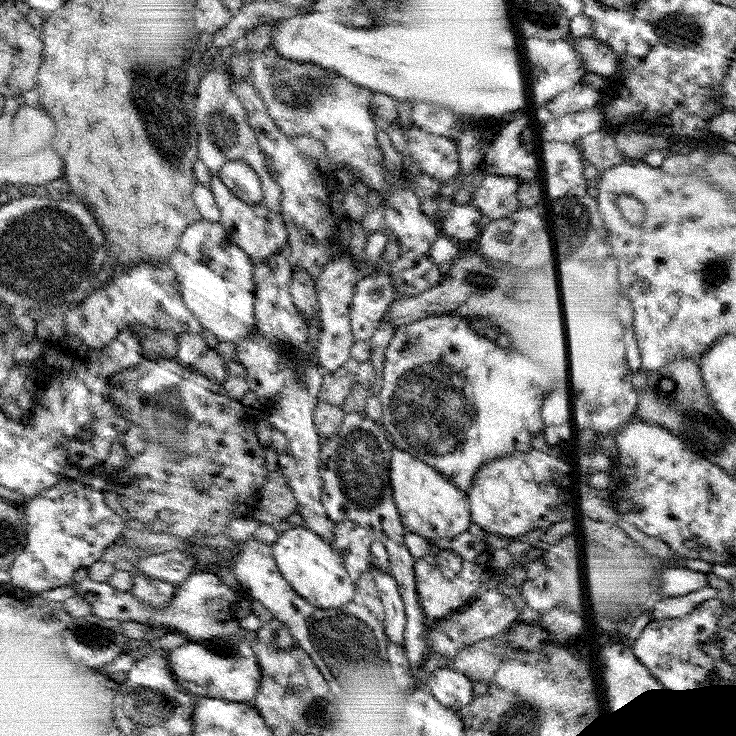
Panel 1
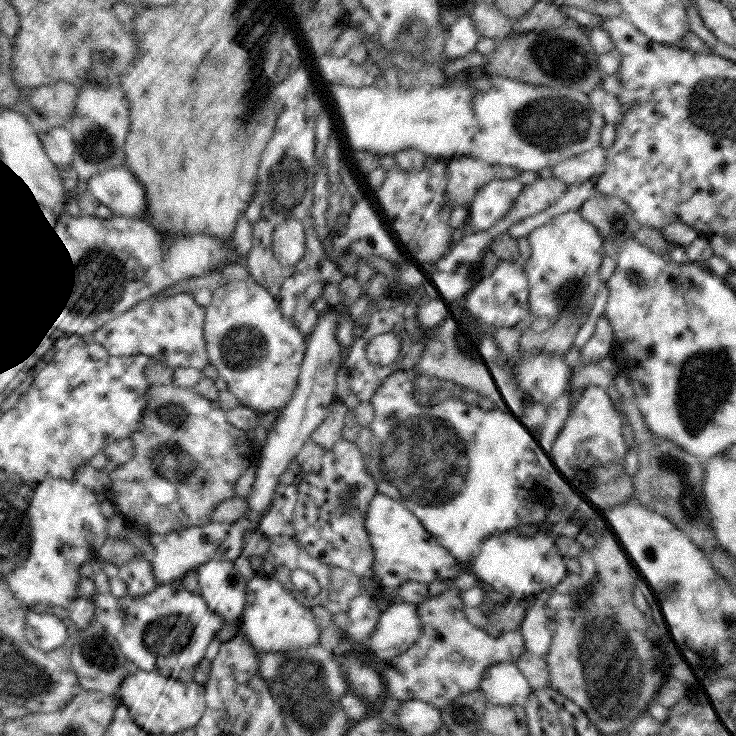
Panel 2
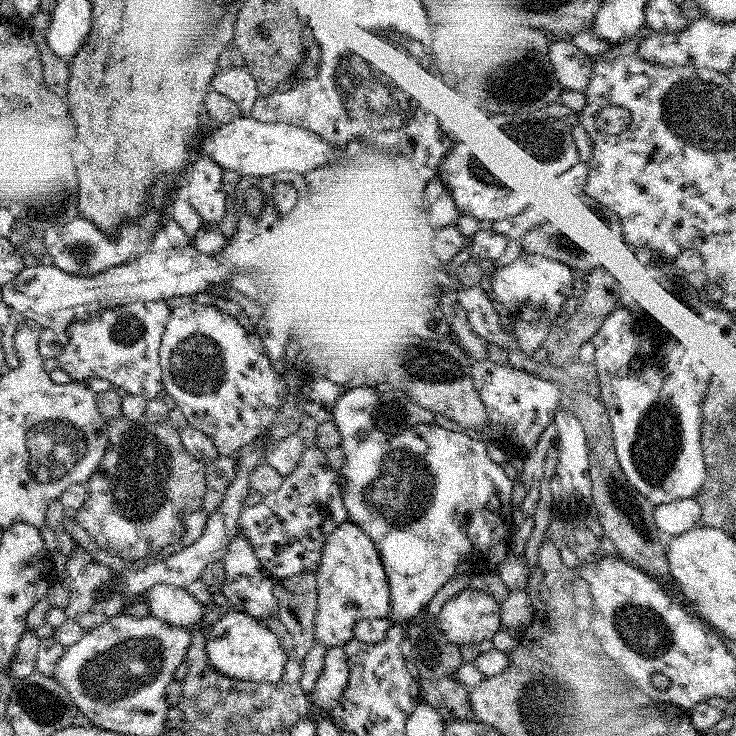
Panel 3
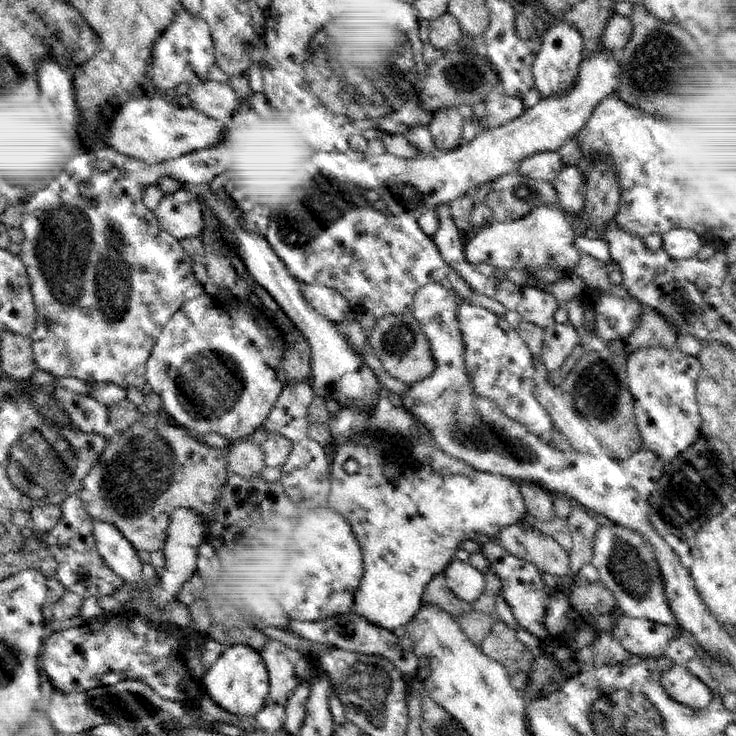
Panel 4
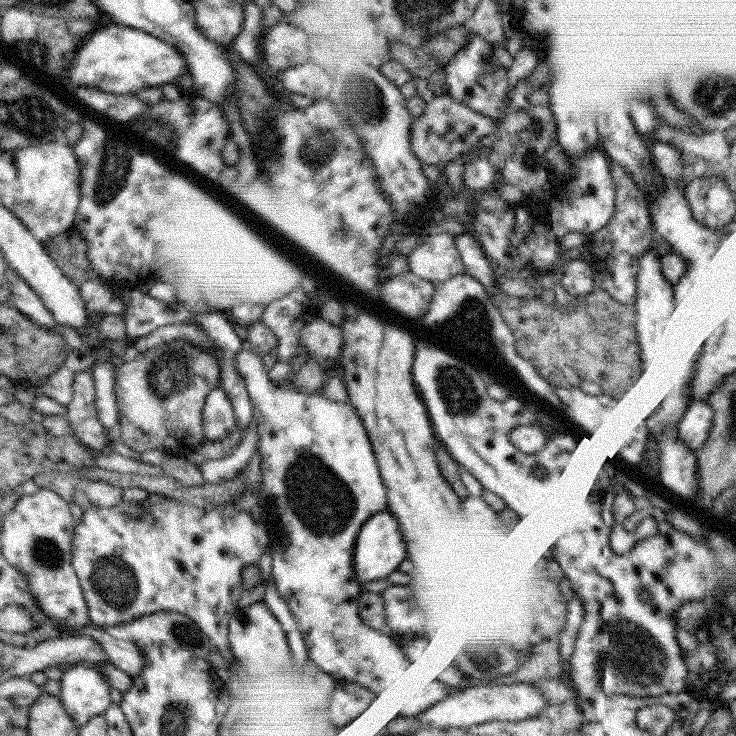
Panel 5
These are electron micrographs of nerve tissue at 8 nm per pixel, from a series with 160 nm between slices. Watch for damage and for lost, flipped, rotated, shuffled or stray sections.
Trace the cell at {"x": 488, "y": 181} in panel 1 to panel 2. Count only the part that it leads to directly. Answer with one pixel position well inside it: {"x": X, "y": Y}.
{"x": 704, "y": 148}

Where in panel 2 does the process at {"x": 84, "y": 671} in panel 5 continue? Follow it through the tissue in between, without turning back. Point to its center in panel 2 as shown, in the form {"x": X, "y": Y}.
{"x": 156, "y": 705}

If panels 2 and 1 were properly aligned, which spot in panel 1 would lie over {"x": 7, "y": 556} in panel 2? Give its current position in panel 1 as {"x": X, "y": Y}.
{"x": 15, "y": 564}

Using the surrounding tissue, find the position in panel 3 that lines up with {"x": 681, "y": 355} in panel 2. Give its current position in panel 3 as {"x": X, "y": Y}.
{"x": 645, "y": 400}

